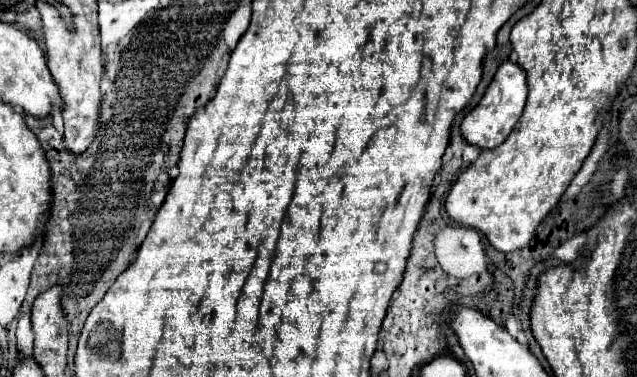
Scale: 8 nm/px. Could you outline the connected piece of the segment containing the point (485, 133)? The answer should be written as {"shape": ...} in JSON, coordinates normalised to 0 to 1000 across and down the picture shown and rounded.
{"shape":[[[793,159],[780,180],[780,196],[777,196],[774,218],[768,223],[755,271],[727,313],[727,324],[724,324],[727,366],[736,382],[743,382],[749,393],[758,393],[758,398],[771,398],[771,393],[783,387],[802,355],[808,329],[815,324],[824,265],[827,265],[827,196],[808,164]]]}

